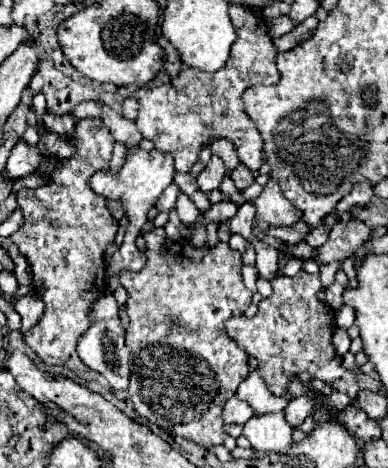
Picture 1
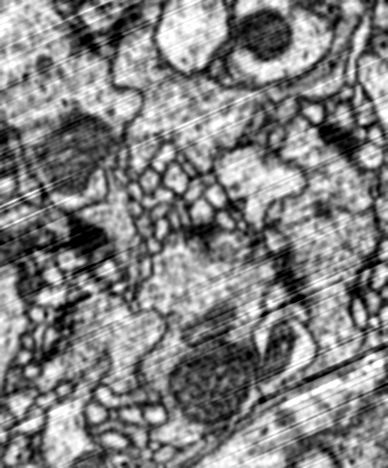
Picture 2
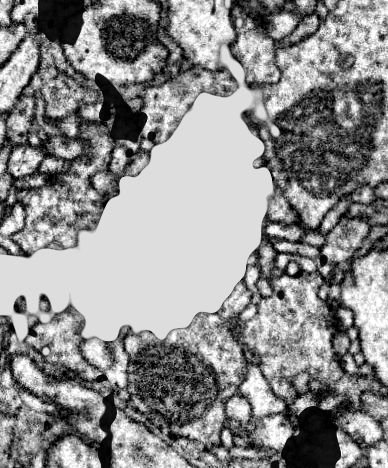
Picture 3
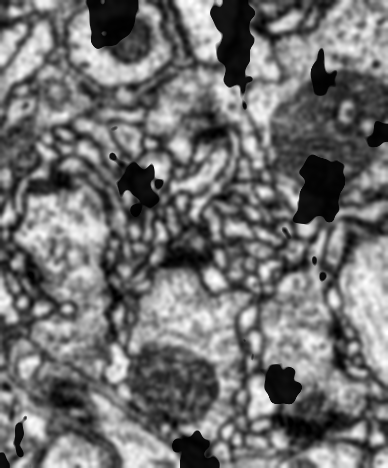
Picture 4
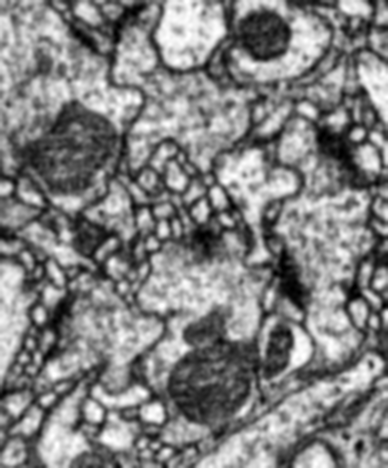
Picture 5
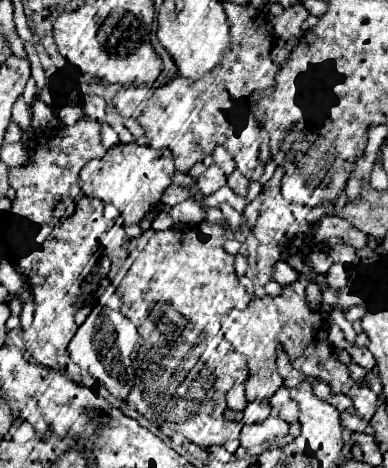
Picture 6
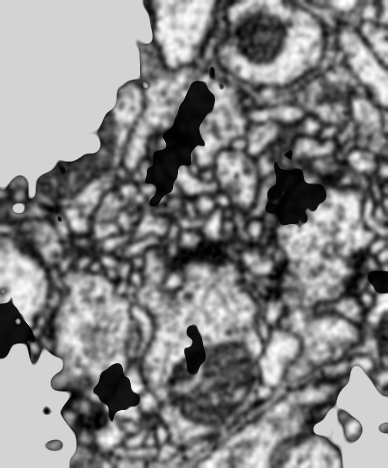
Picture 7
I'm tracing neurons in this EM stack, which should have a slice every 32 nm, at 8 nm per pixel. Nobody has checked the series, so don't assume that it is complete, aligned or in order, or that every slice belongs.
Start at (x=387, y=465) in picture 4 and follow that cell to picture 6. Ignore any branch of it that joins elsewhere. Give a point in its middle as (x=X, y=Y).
(x=365, y=449)

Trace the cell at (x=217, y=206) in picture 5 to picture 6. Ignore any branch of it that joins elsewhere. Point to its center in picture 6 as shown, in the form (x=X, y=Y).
(x=176, y=194)

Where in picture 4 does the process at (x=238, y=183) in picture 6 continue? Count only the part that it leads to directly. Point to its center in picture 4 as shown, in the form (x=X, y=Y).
(x=244, y=173)

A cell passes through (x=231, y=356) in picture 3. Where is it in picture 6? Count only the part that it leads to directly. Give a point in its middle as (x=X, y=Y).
(x=175, y=285)

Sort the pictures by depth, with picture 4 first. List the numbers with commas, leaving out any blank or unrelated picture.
4, 7, 3, 1, 5, 2, 6

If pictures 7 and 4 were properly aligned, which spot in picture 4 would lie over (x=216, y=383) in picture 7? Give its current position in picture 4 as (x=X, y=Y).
(x=171, y=383)

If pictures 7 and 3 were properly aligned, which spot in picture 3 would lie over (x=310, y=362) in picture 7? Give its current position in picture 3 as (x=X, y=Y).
(x=77, y=362)

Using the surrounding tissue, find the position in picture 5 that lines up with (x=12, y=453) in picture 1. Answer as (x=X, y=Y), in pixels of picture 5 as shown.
(x=375, y=453)

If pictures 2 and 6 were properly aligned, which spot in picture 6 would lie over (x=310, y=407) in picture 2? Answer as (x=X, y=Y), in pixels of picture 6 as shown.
(x=77, y=407)

